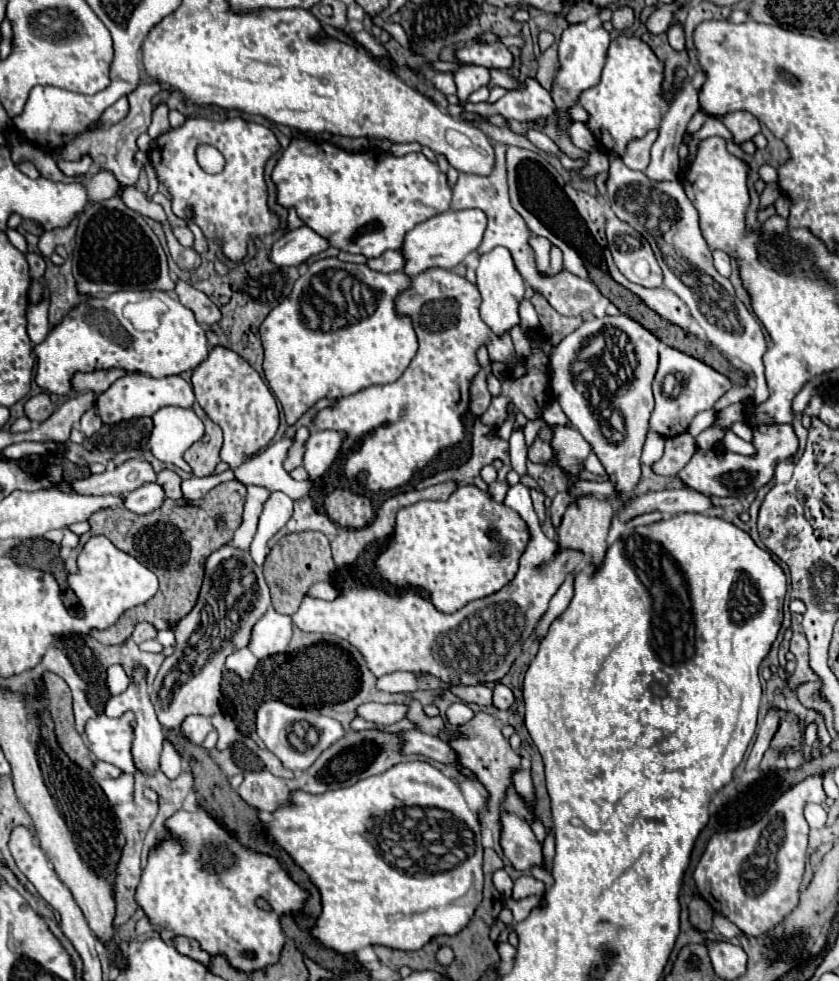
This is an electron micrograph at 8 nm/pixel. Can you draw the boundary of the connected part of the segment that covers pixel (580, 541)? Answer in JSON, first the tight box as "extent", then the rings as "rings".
{"extent":[557,497,613,567],"rings":[[[597,497],[577,499],[575,505],[567,507],[567,511],[563,513],[561,525],[557,527],[559,551],[563,551],[563,549],[581,551],[581,553],[589,555],[593,567],[601,567],[601,563],[605,559],[605,551],[607,551],[605,539],[607,539],[607,531],[609,531],[609,525],[611,525],[611,517],[613,517],[613,507],[605,499],[597,499]]]}

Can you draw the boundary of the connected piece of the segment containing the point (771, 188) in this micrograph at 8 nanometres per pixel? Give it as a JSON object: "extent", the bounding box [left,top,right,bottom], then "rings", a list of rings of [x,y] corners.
{"extent":[760,183,782,210],"rings":[[[777,183],[767,184],[760,198],[760,209],[763,210],[773,204],[782,195]]]}

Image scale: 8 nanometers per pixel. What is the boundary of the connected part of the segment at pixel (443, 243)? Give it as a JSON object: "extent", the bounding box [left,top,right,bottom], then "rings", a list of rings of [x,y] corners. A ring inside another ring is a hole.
{"extent":[403,209,487,277],"rings":[[[449,209],[445,213],[439,213],[423,223],[419,223],[415,229],[411,229],[407,233],[405,243],[403,243],[405,273],[409,277],[415,277],[429,267],[453,269],[467,257],[467,253],[475,251],[481,245],[485,227],[487,227],[487,215],[481,209],[461,209],[461,211]]]}

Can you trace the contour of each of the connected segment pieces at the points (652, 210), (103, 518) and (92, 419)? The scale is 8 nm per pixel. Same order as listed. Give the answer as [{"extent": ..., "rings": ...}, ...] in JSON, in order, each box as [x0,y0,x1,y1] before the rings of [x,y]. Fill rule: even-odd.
[{"extent":[605,159,771,406],"rings":[[[613,159],[609,165],[609,177],[605,185],[613,213],[621,221],[637,229],[649,241],[663,271],[663,285],[685,301],[685,305],[705,331],[707,339],[717,349],[721,349],[729,357],[737,357],[743,361],[743,365],[753,373],[756,386],[754,405],[758,406],[765,402],[771,394],[765,378],[764,364],[761,361],[767,349],[765,335],[757,319],[737,299],[731,281],[719,275],[717,269],[713,267],[711,251],[699,231],[697,209],[687,199],[681,183],[677,179],[653,183],[645,177],[645,173],[629,169],[621,159]]]},{"extent":[65,479,245,645],"rings":[[[237,479],[221,483],[213,487],[207,495],[203,495],[199,501],[189,499],[167,499],[161,509],[149,513],[149,515],[135,515],[123,507],[119,509],[99,509],[89,517],[89,533],[81,535],[79,545],[71,551],[69,559],[65,561],[65,567],[69,573],[75,573],[77,569],[77,555],[81,553],[83,545],[93,535],[105,535],[109,537],[119,549],[133,555],[137,561],[145,563],[153,573],[159,577],[159,591],[155,597],[151,597],[147,603],[137,605],[123,613],[123,617],[107,631],[95,631],[91,633],[97,641],[105,645],[119,645],[123,639],[131,637],[131,631],[137,623],[147,621],[155,625],[157,629],[171,629],[175,623],[187,615],[199,595],[201,581],[203,581],[203,561],[219,547],[229,543],[233,539],[233,531],[241,525],[241,511],[245,501],[245,485]],[[223,513],[227,521],[227,529],[219,531],[215,525],[215,515]]]},{"extent":[81,405,103,437],"rings":[[[93,405],[93,407],[83,415],[83,419],[81,419],[81,429],[83,429],[85,437],[91,437],[101,425],[103,425],[103,421],[101,421],[99,409],[97,409],[97,405]]]}]

